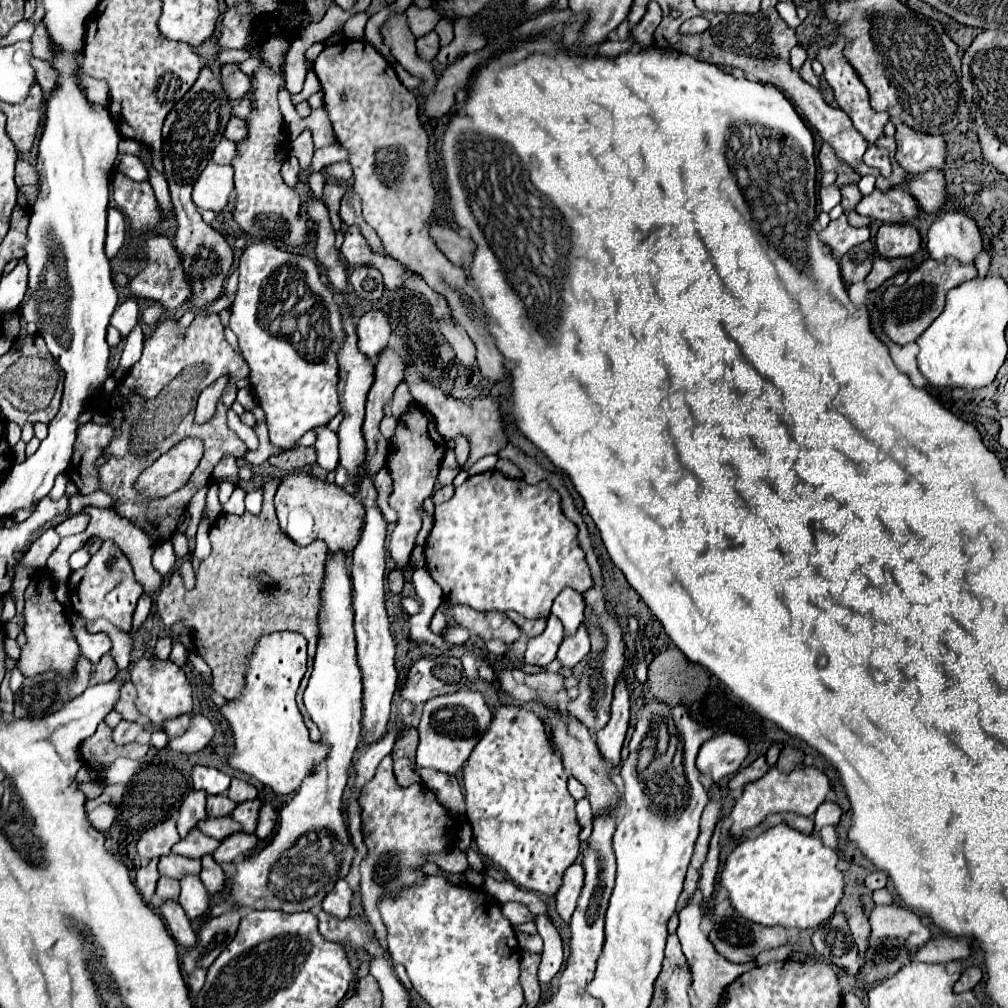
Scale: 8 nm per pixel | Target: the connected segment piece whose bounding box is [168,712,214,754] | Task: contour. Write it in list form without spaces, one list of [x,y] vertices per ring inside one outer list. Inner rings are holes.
[[[194,714],[190,718],[190,728],[184,732],[184,736],[170,740],[169,749],[178,750],[178,752],[200,752],[214,736],[214,726],[210,724],[210,720],[202,714]]]

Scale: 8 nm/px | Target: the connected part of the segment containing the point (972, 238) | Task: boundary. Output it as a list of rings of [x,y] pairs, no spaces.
[[[942,212],[928,230],[928,252],[934,260],[952,256],[960,262],[974,262],[982,250],[982,238],[976,222],[962,212]]]

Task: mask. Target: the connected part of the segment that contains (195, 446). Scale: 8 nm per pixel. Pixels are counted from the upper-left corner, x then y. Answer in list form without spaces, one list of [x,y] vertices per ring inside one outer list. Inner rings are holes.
[[[184,438],[176,444],[176,448],[170,448],[150,468],[146,468],[144,476],[136,482],[136,490],[140,490],[148,500],[170,496],[186,484],[202,454],[204,444],[200,438]]]

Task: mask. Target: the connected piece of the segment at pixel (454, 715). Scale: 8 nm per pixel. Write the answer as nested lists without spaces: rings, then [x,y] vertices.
[[[460,690],[454,694],[444,694],[428,700],[422,706],[422,720],[418,726],[420,744],[416,750],[418,768],[434,768],[446,774],[456,774],[468,760],[472,748],[486,732],[492,720],[492,712],[484,702],[480,692]]]

